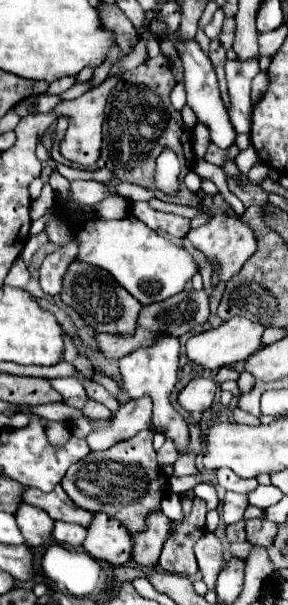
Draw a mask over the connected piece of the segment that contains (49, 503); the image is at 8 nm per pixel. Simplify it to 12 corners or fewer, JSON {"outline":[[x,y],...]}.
{"outline":[[57,485],[25,489],[23,501],[55,521],[89,527],[93,513],[75,507]]}

